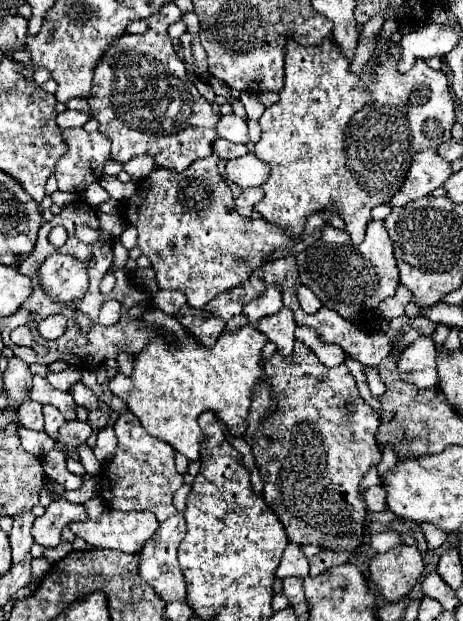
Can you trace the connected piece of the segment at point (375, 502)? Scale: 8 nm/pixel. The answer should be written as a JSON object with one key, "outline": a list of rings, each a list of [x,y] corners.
{"outline":[[[382,484],[368,488],[364,498],[366,498],[366,504],[368,504],[368,508],[372,512],[386,512],[388,510],[388,506],[386,506],[386,490],[384,490]]]}

